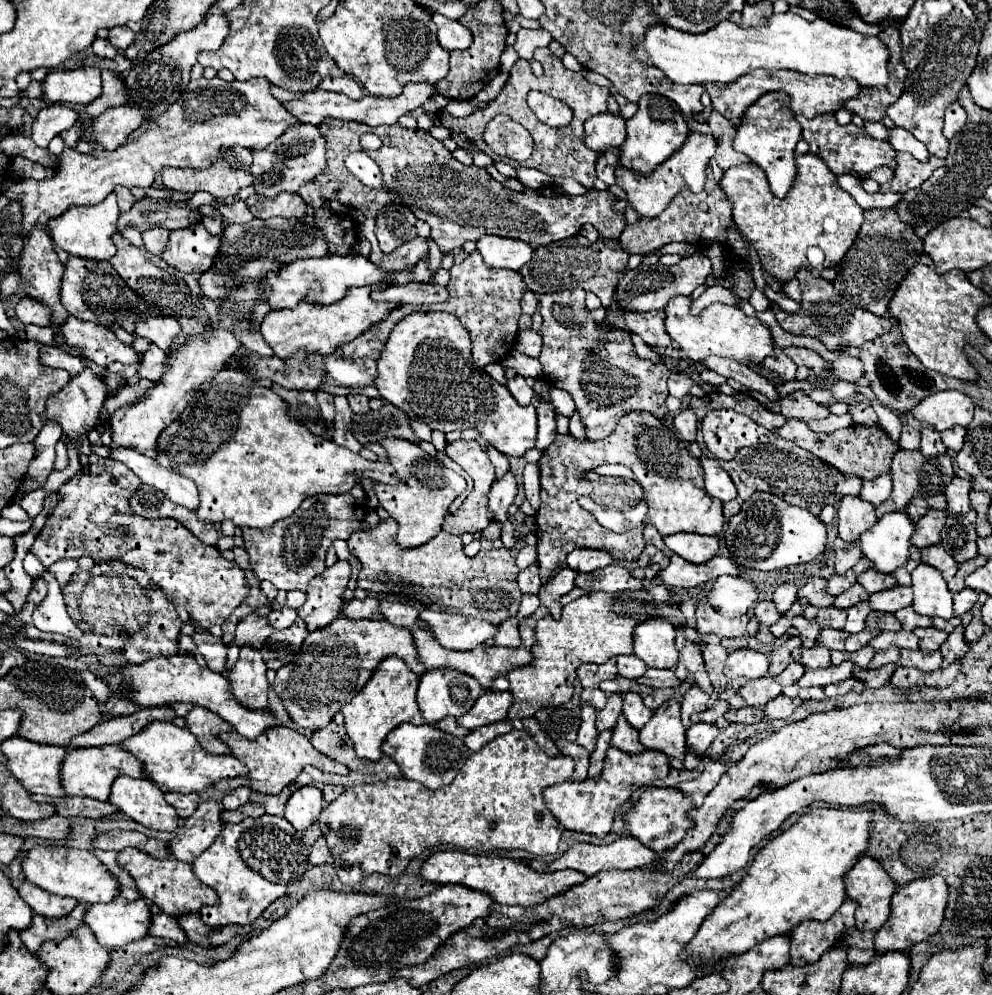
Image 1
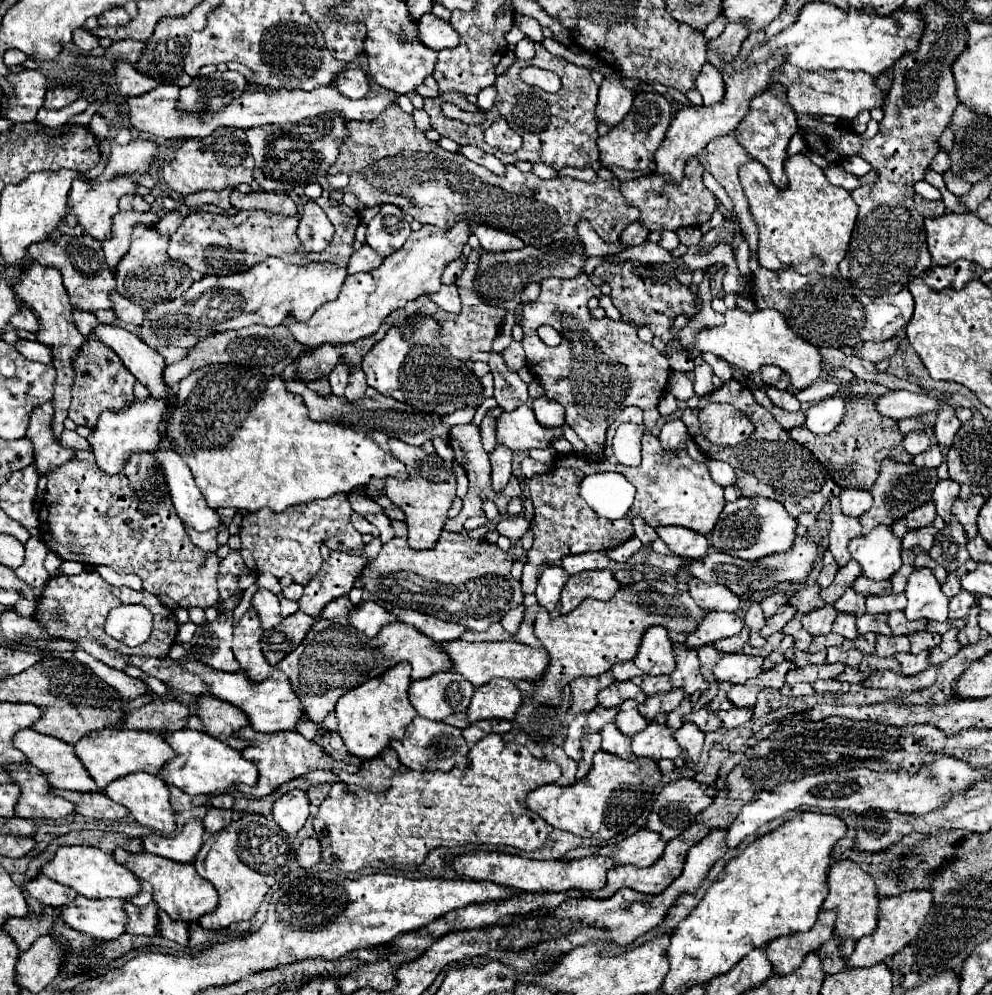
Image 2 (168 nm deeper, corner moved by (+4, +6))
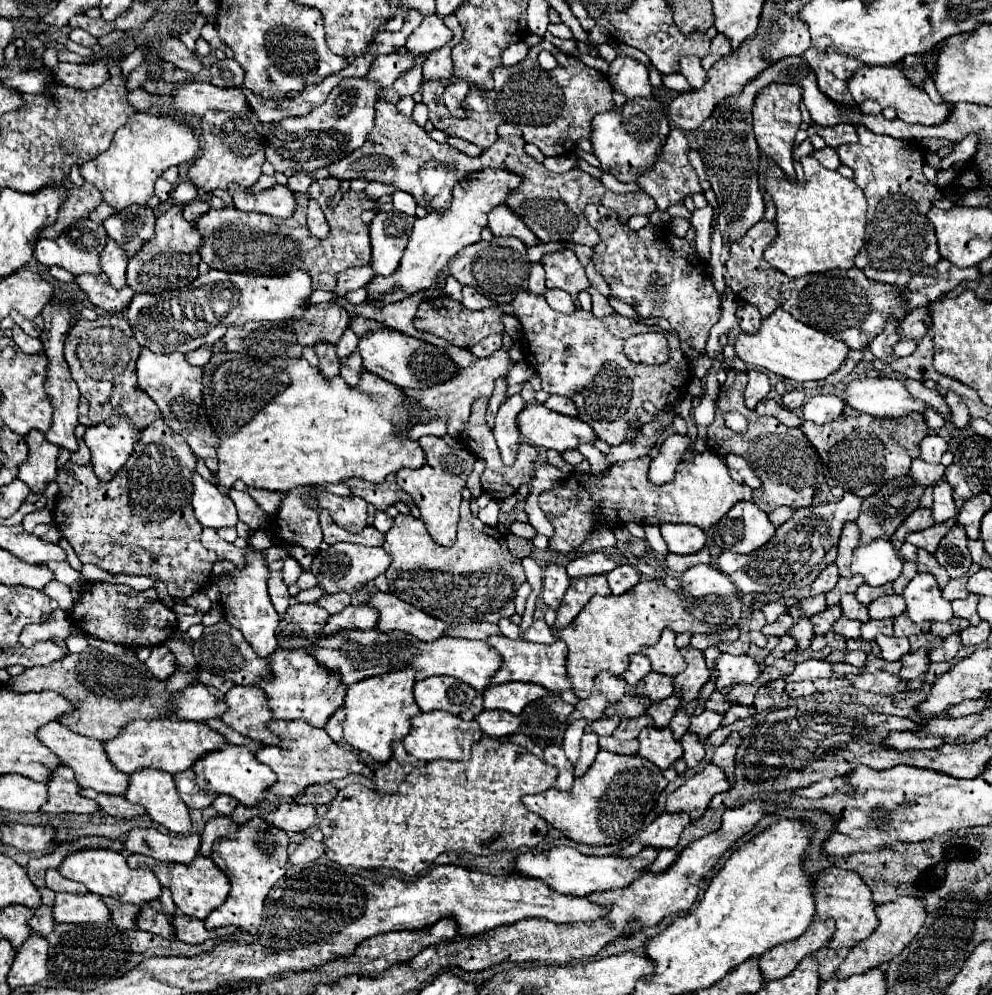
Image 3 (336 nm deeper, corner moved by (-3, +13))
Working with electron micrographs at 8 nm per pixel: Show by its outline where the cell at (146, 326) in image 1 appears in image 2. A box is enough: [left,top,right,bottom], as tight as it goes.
[110,291,146,327]

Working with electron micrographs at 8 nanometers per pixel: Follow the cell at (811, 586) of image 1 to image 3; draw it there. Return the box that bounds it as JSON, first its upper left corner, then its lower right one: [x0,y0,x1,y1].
[789,596,827,618]

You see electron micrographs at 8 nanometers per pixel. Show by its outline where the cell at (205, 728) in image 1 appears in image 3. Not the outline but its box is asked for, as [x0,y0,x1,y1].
[221,686,281,746]

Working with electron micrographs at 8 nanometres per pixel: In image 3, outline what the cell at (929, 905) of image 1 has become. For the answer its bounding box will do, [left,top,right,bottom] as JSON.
[835,896,925,978]

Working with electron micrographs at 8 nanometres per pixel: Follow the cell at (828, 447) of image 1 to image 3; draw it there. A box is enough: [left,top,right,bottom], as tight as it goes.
[799,405,951,498]

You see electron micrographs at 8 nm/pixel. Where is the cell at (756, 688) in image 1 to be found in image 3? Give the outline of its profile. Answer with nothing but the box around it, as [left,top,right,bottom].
[729,684,757,706]

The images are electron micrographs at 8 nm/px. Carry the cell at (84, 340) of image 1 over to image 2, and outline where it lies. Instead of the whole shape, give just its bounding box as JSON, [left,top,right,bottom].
[94,323,170,397]

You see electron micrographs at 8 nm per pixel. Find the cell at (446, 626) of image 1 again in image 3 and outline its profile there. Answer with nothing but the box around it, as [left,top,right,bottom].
[365,592,449,642]

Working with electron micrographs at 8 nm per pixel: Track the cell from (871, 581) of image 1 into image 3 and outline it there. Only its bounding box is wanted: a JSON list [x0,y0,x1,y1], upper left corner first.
[855,584,893,604]

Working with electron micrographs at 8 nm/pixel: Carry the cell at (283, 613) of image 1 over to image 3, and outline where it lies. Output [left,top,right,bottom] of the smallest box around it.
[295,586,325,602]

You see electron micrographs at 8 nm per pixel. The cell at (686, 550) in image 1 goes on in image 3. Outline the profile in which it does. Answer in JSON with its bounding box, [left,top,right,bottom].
[661,524,705,554]

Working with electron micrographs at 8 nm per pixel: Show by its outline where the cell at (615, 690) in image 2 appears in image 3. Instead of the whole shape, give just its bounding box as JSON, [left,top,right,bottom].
[605,694,649,720]

